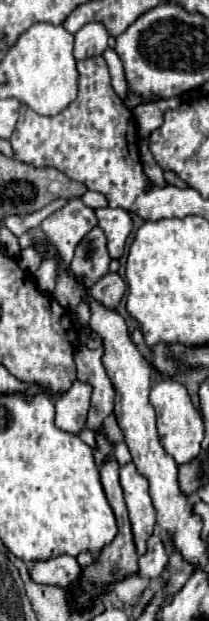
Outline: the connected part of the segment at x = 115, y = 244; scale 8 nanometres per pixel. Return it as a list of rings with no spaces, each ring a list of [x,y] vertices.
[[[103,207],[103,209],[95,209],[95,213],[99,219],[99,227],[103,229],[103,233],[107,237],[109,255],[113,259],[119,259],[125,251],[125,243],[133,229],[133,219],[131,219],[129,211]]]

